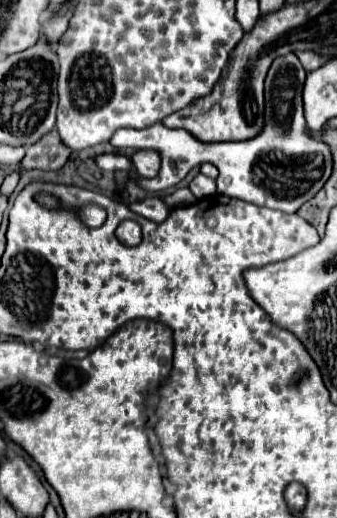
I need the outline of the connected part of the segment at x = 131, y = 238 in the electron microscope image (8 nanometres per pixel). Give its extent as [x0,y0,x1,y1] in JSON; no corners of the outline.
[116,221,142,245]

